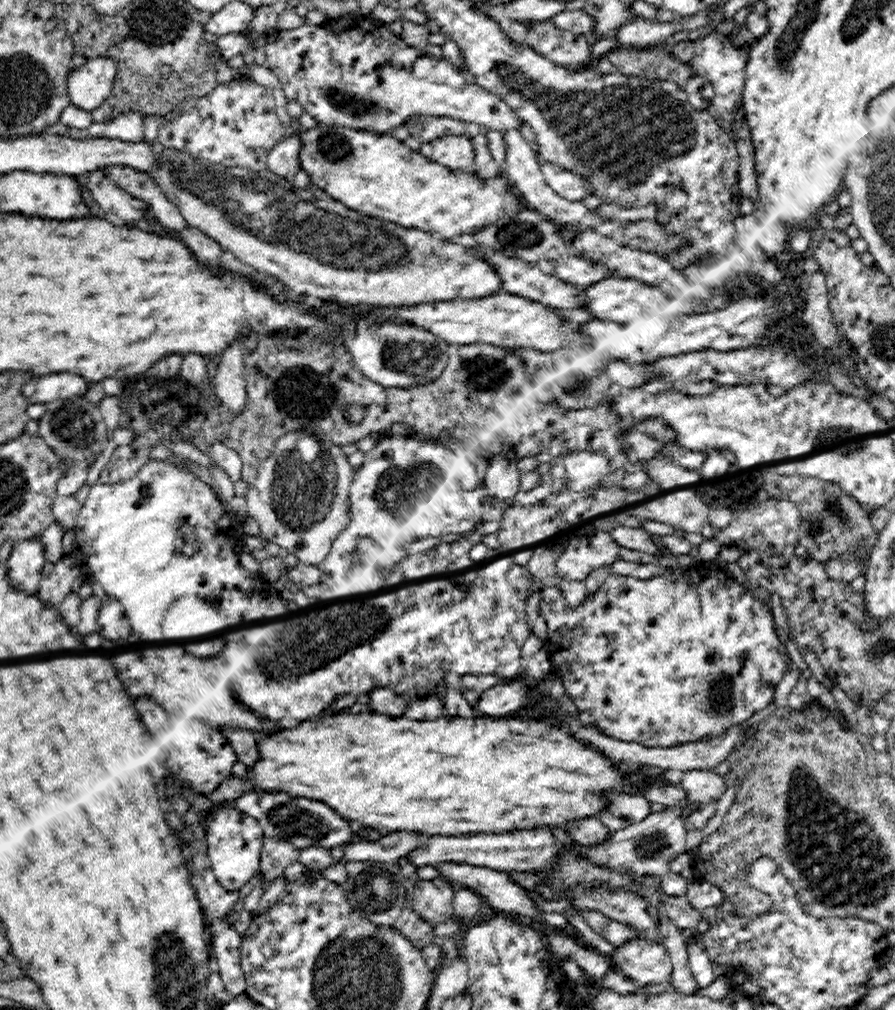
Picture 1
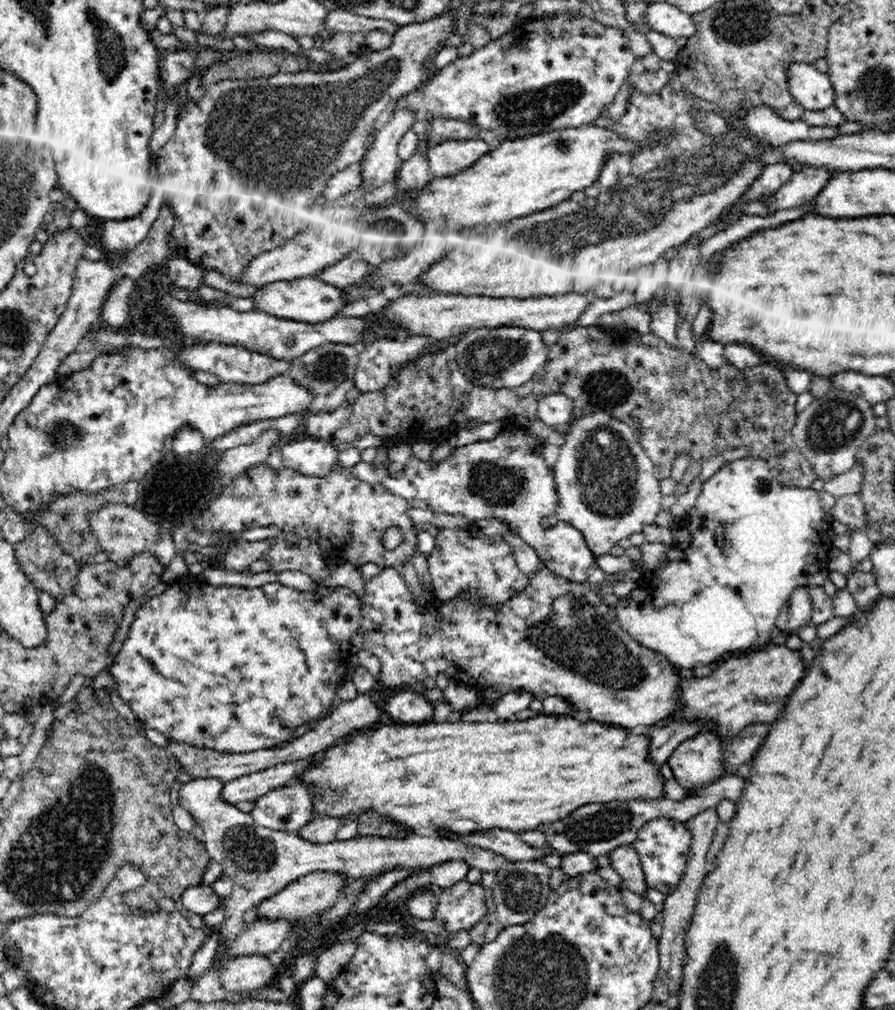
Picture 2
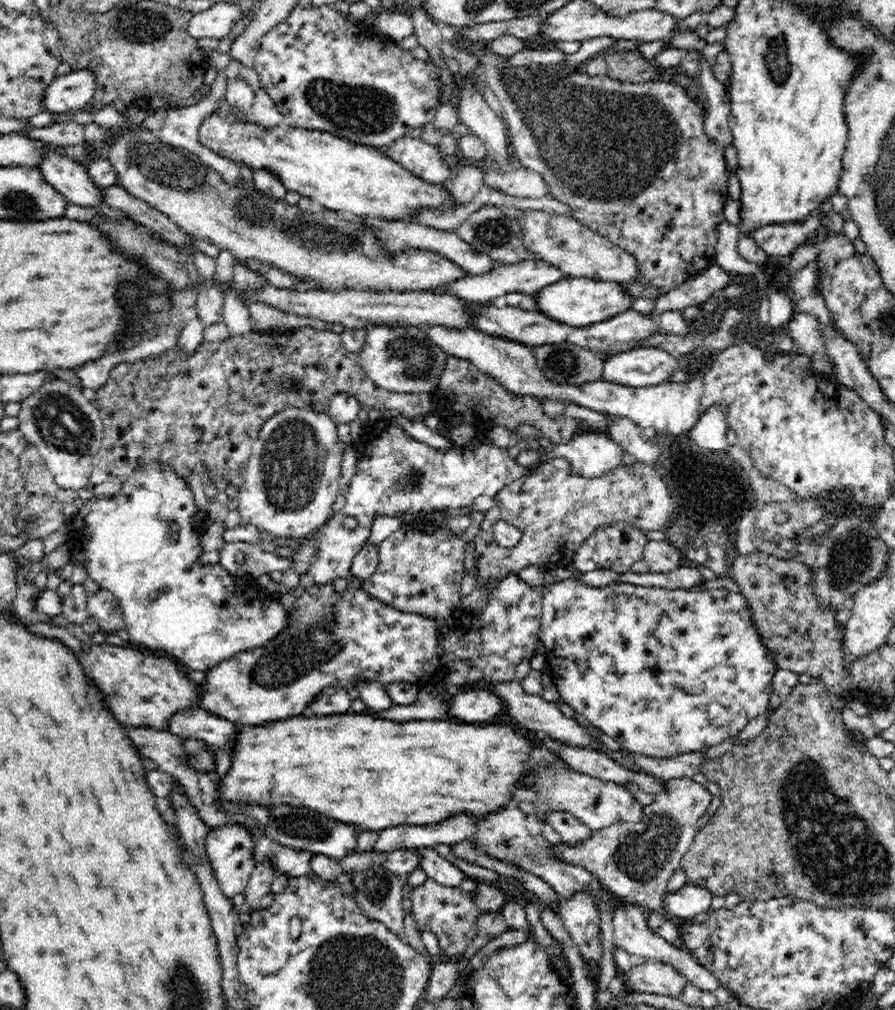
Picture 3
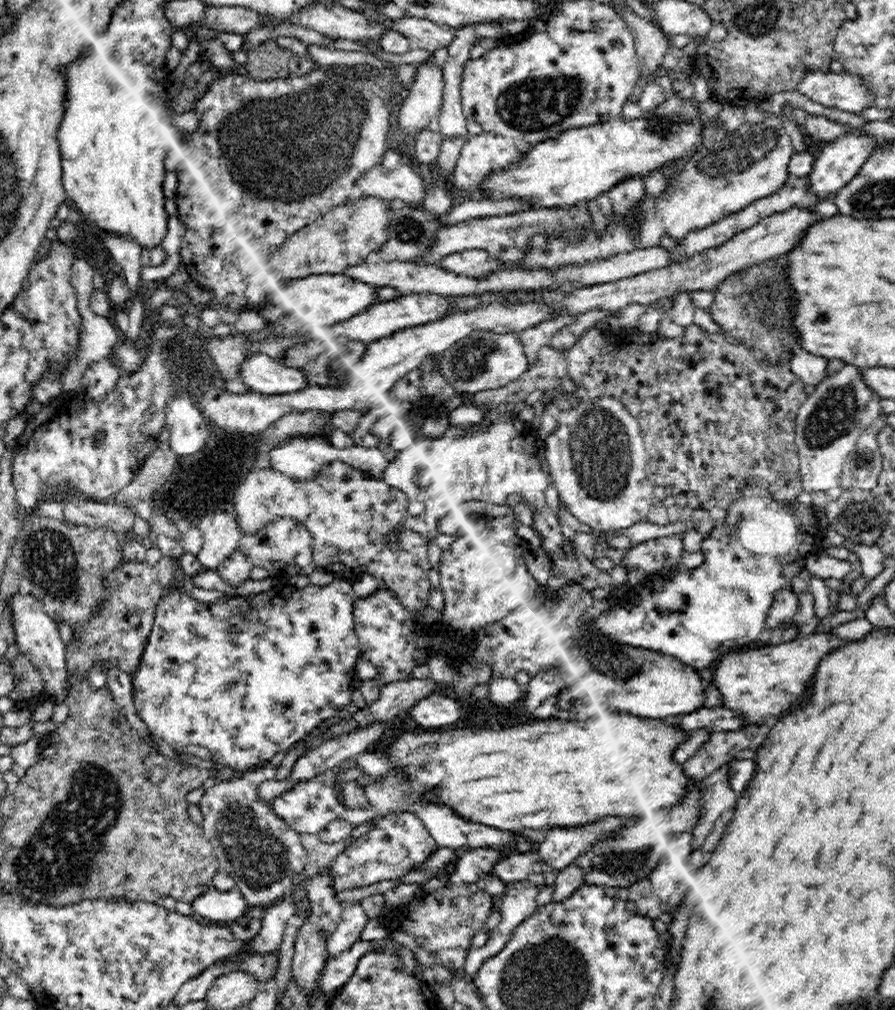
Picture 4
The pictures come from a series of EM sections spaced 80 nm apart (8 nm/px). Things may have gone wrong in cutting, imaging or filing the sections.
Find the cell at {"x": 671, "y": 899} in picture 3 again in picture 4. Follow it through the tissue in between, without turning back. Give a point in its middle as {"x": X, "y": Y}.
{"x": 216, "y": 906}

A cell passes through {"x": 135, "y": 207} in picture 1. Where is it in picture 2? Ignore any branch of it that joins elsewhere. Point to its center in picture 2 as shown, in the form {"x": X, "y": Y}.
{"x": 808, "y": 183}

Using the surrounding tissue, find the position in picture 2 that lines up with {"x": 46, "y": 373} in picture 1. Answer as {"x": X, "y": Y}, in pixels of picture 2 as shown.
{"x": 859, "y": 372}

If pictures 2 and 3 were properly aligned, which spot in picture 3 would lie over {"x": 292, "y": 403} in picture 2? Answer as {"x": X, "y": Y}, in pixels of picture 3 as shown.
{"x": 607, "y": 402}

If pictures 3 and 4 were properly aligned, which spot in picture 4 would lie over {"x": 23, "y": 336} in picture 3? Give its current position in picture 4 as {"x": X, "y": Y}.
{"x": 868, "y": 332}

